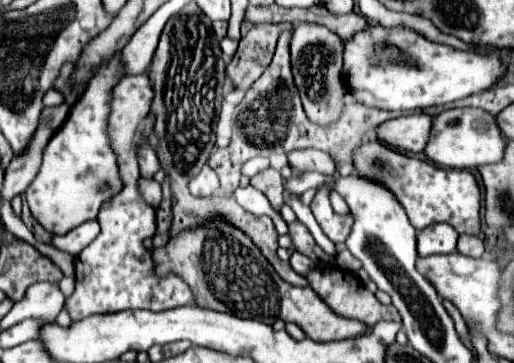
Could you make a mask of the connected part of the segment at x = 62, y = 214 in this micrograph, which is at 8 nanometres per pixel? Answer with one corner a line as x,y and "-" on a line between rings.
116,53
112,61
104,65
98,75
88,83
80,101
70,109
64,125
46,145
40,171
26,189
32,217
52,235
66,235
80,223
96,219
102,203
122,189
116,155
106,135
110,93
118,83
118,65
120,53

